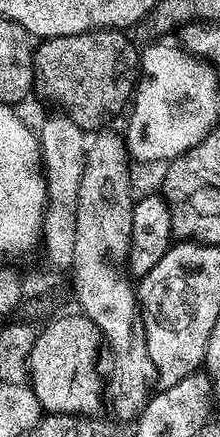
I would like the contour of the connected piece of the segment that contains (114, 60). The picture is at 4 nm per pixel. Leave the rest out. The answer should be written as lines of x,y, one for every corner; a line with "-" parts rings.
96,29
67,37
48,37
37,42
34,71
43,89
64,106
86,135
94,135
118,112
131,104
140,80
140,49
116,29

